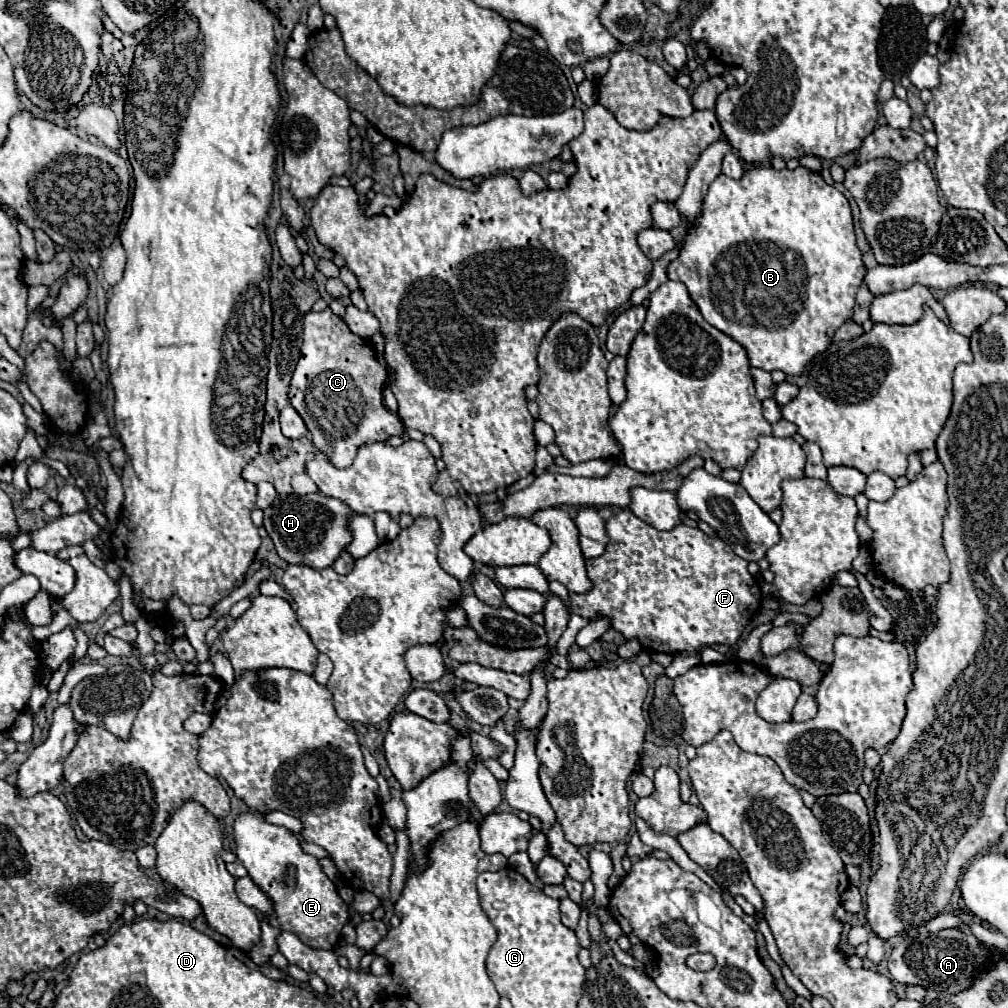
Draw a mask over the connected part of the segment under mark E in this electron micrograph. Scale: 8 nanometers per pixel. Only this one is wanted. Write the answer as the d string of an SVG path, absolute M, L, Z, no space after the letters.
M249 811L235 819L235 847L237 861L247 869L253 883L273 901L271 925L295 933L307 947L333 951L349 919L349 907L319 867L317 857L301 851L299 837L285 827L265 823L261 813Z

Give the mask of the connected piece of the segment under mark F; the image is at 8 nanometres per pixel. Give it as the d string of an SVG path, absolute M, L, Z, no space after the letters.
M621 509L617 515L613 515L607 521L607 533L609 533L609 543L607 543L605 553L597 559L587 559L587 575L593 581L593 589L583 593L583 595L571 595L571 611L575 615L585 617L585 619L593 619L597 615L609 617L613 621L611 623L613 629L623 633L625 639L639 639L645 651L651 651L651 653L693 653L693 651L703 649L707 645L735 645L739 641L741 633L745 631L745 625L749 623L749 619L761 609L763 595L761 595L757 579L747 571L747 561L737 557L733 553L733 549L725 541L721 541L719 537L715 537L715 539L707 537L701 529L689 527L683 523L671 531L657 531L655 527L651 527L649 523L639 519L631 509Z

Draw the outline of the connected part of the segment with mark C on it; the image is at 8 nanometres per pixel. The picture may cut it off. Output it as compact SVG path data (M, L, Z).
M329 307L321 313L309 311L303 317L303 323L305 323L303 345L289 385L289 401L295 407L295 411L301 415L309 433L313 435L315 451L327 455L335 467L343 469L353 463L357 455L357 447L365 443L385 441L391 435L403 435L405 427L403 421L395 413L391 413L383 403L383 387L387 385L389 375L387 369L377 361L369 341L353 335L347 323L341 317L337 317Z

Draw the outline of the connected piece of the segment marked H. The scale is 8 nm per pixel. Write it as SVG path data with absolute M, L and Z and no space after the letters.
M309 493L301 497L289 495L285 499L277 497L273 505L265 509L263 525L273 539L281 559L321 571L325 567L331 567L339 553L351 541L351 533L347 529L347 515L351 513L351 507L347 507L343 501L321 493Z

